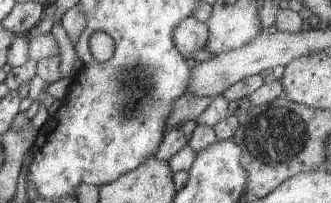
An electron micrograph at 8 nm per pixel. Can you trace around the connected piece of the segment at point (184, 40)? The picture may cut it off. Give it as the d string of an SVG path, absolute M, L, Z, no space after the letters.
M193 16L182 19L173 30L173 41L178 52L190 55L205 48L208 42L207 26Z

